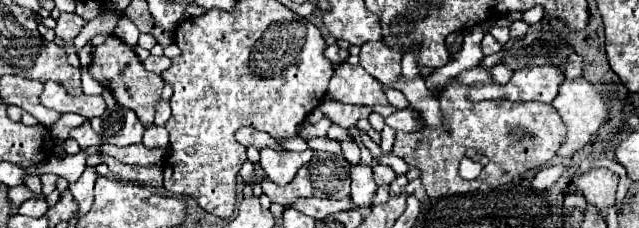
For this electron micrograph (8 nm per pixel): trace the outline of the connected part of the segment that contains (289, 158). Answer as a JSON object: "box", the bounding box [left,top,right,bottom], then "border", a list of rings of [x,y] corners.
{"box":[259,148,313,186],"border":[[[263,148],[259,164],[275,184],[285,186],[295,178],[295,172],[305,162],[311,160],[311,156],[313,156],[313,150],[305,150],[305,152],[275,152],[271,148]]]}

